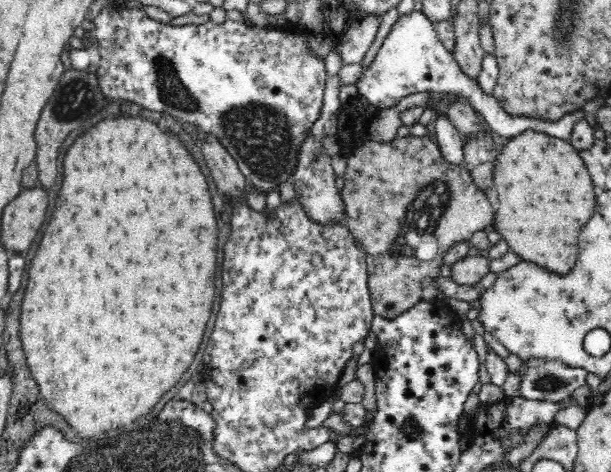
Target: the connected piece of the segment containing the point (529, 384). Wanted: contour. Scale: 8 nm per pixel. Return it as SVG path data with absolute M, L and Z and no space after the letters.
M530 357L522 364L524 370L515 375L520 377L519 396L527 400L561 402L587 380L583 368L571 368L557 360Z

